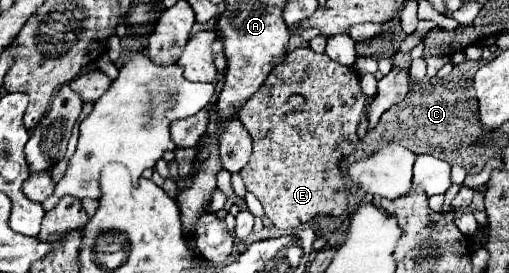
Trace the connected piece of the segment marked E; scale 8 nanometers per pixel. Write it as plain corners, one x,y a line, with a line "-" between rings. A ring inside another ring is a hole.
305,47
291,51
285,63
277,65
267,75
259,91
251,95
251,99
241,107
237,119
253,137
253,153
239,175
247,191
251,191
261,201
265,215
271,219
275,227
293,229
309,223
317,215
341,217
347,213
347,191
339,163
357,147
357,127
365,111
365,105
367,95
361,91
359,75
353,67
339,65
327,55
319,55
-
291,95
301,95
305,99
301,109
289,107

